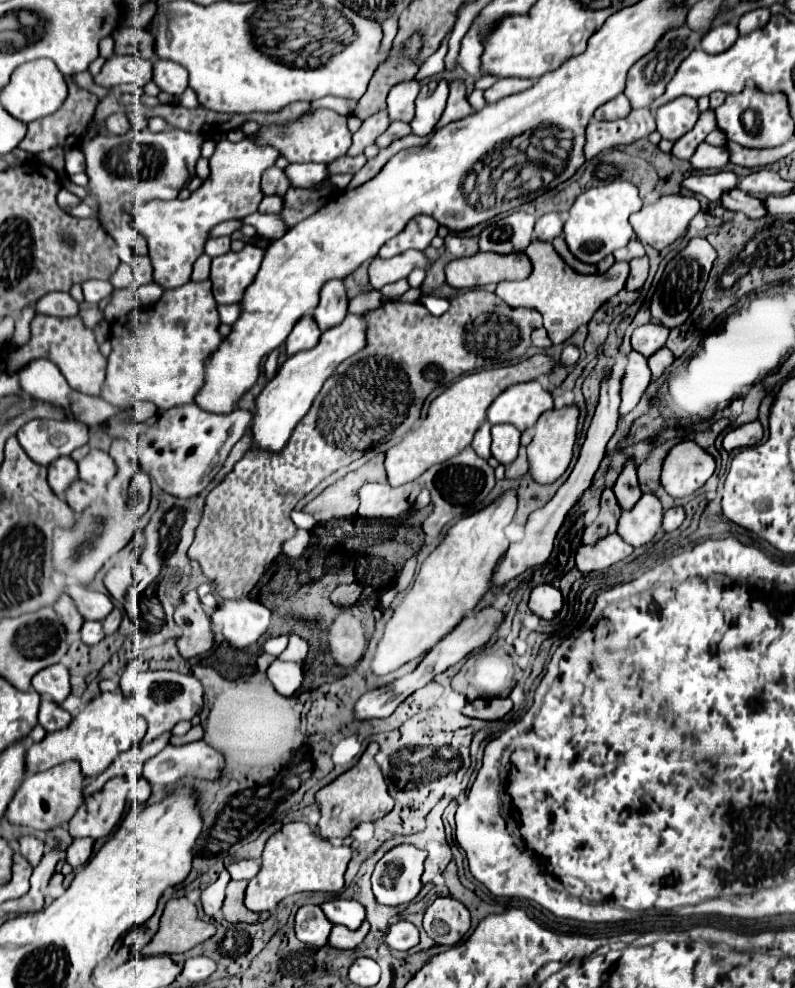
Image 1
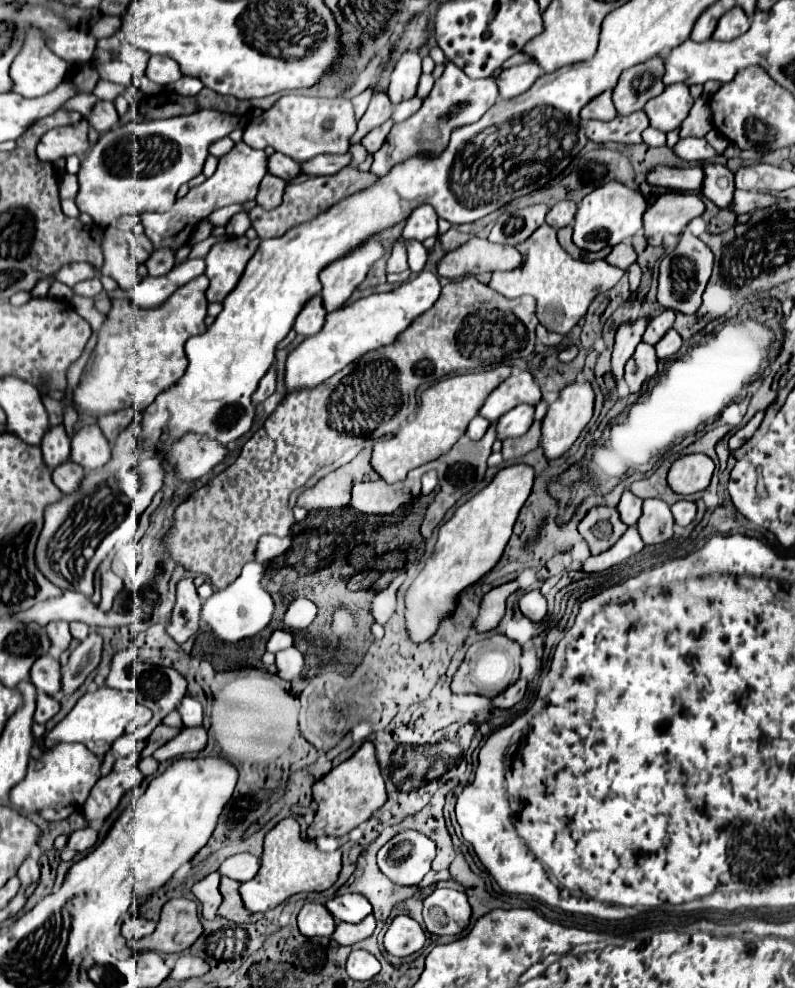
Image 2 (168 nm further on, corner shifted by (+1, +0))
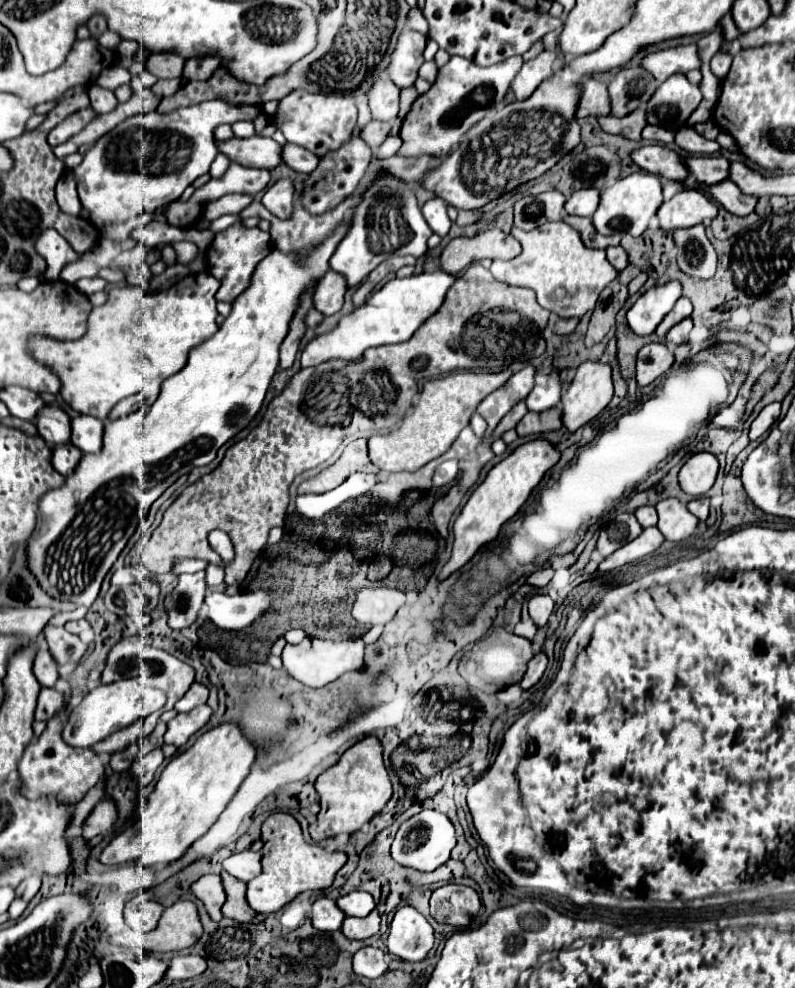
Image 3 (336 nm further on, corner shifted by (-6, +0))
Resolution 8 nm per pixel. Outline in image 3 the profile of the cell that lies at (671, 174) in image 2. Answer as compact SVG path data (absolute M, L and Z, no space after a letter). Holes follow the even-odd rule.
M644 146L632 154L632 160L648 174L656 174L676 182L684 182L688 178L684 160L666 146Z

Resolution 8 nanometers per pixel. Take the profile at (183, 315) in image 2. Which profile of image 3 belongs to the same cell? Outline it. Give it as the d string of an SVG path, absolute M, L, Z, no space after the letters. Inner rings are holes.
M192 274L170 290L158 294L146 294L144 290L132 284L112 288L108 292L108 302L104 306L92 308L90 330L78 342L54 342L50 338L32 338L30 350L34 350L34 356L40 362L46 362L62 378L60 394L80 414L104 420L120 400L134 394L144 394L148 404L152 404L158 398L160 384L186 366L190 348L216 334L218 312L214 294L218 286L220 284L210 274Z

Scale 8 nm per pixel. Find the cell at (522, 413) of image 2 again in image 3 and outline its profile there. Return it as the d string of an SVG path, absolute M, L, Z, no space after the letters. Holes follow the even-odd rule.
M552 372L548 376L548 382L550 382L548 386L534 386L534 390L528 394L526 398L528 412L544 412L544 410L554 408L560 402L562 384L558 378L558 372Z

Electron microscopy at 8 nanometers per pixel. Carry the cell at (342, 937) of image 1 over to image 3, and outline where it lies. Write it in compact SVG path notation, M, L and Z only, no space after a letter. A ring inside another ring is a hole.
M372 910L364 918L344 918L342 934L350 940L366 940L374 936L380 930L380 914L378 910Z

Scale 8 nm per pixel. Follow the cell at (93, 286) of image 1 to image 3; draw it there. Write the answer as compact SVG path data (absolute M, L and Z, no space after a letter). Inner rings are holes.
M82 278L82 280L78 280L74 286L82 292L82 294L86 294L86 296L92 296L92 294L96 294L96 292L100 292L100 290L104 290L106 288L106 280L104 278Z

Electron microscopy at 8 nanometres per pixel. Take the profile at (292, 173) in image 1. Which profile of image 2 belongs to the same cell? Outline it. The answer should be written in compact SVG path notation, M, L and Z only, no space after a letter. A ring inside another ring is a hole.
M275 152L275 154L271 154L271 156L267 158L267 172L289 182L289 180L295 178L297 174L301 174L301 168L299 168L299 164L297 164L293 158L287 158L285 154Z

